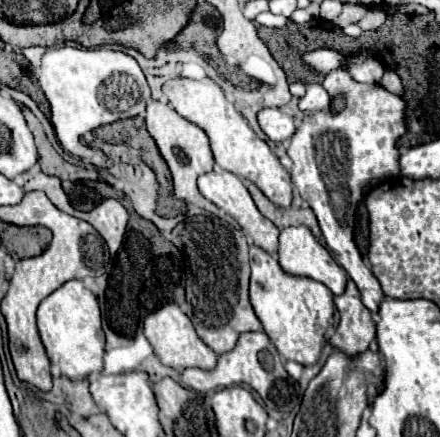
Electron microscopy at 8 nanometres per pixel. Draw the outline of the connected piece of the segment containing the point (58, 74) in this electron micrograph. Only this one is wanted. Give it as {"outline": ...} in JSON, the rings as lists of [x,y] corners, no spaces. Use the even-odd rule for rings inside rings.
{"outline":[[[61,46],[43,54],[39,86],[51,106],[51,124],[65,152],[85,158],[81,136],[115,120],[145,116],[149,86],[137,60],[121,50]]]}

